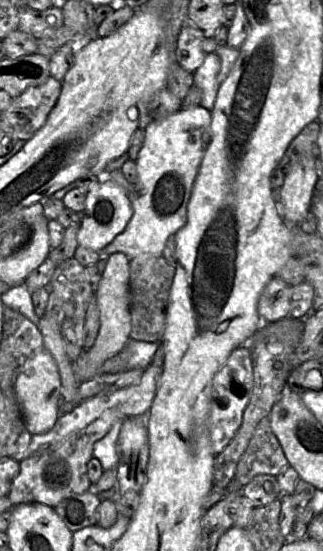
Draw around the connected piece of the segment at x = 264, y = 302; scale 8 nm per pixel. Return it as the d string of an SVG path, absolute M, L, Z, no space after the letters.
M274 276L263 289L258 300L258 313L263 321L276 322L289 316L292 286Z

